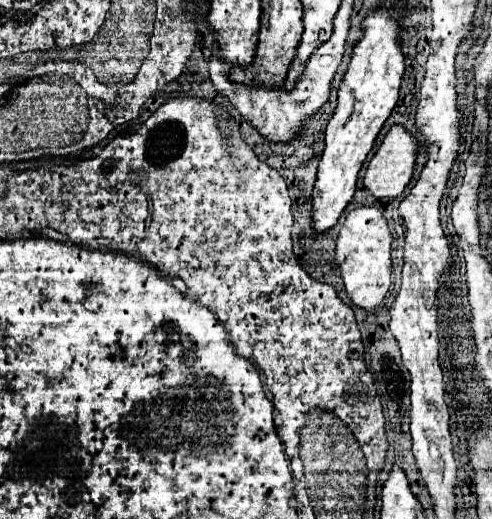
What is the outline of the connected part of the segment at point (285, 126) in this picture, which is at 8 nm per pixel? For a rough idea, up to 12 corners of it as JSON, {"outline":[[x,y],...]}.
{"outline":[[350,17],[310,55],[292,91],[230,81],[210,57],[216,91],[264,137],[288,141],[326,103]]}

